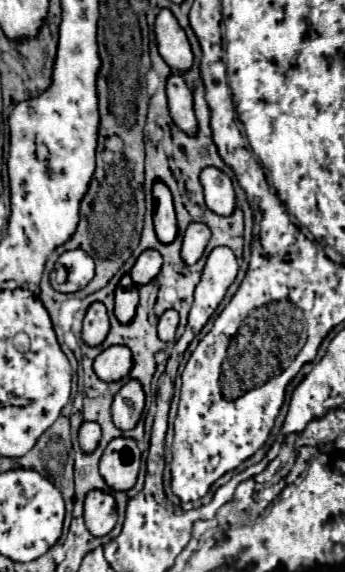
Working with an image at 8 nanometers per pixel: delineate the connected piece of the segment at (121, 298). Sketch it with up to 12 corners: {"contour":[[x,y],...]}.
{"contour":[[130,274],[116,288],[116,318],[122,324],[136,314],[138,288]]}

